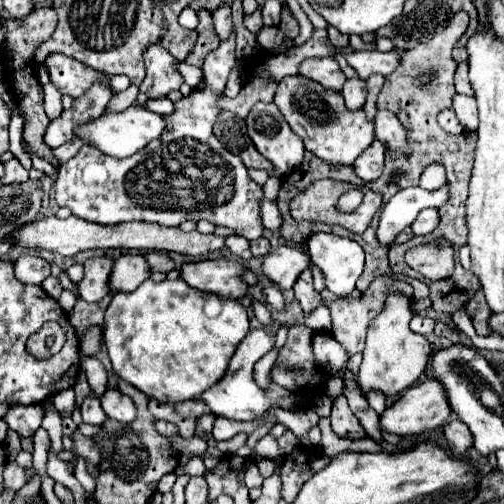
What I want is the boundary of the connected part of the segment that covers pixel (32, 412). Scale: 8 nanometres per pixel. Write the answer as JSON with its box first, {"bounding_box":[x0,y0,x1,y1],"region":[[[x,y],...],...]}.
{"bounding_box":[3,404,43,438],"region":[[[31,404],[31,406],[11,406],[9,412],[3,416],[3,420],[9,424],[11,430],[15,430],[19,436],[31,438],[37,428],[41,426],[43,418],[43,406]]]}

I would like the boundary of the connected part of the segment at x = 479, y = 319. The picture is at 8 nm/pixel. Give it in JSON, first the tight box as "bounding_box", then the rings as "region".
{"bounding_box":[465,290,491,336],"region":[[[477,290],[475,296],[467,302],[465,308],[467,308],[467,314],[469,314],[469,318],[471,318],[477,334],[479,334],[479,336],[489,336],[491,330],[489,330],[489,326],[487,326],[487,318],[491,316],[491,312],[489,312],[489,306],[487,306],[487,302],[485,302],[483,292]]]}

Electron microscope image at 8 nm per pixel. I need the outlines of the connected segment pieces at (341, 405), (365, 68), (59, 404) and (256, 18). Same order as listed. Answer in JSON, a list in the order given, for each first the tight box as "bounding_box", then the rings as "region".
[{"bounding_box":[331,396,365,440],"region":[[[339,396],[333,400],[333,410],[331,410],[331,428],[337,436],[345,438],[345,432],[347,432],[347,438],[351,440],[361,440],[365,438],[365,432],[363,432],[363,426],[359,424],[359,420],[353,416],[353,412],[349,410],[347,406],[347,398],[345,396]]]},{"bounding_box":[347,50,399,78],"region":[[[391,50],[391,52],[353,52],[347,54],[347,62],[349,66],[353,66],[359,74],[359,78],[367,78],[371,74],[391,74],[397,66],[399,66],[399,52]]]},{"bounding_box":[53,388,75,414],"region":[[[67,388],[67,392],[65,392],[65,398],[61,400],[61,398],[53,398],[53,404],[55,404],[55,408],[61,412],[61,414],[67,414],[67,412],[71,412],[73,410],[73,406],[75,406],[75,392],[73,392],[73,388]]]},{"bounding_box":[243,8,263,34],"region":[[[257,8],[253,14],[245,16],[243,24],[245,24],[253,34],[257,34],[257,32],[261,30],[261,26],[263,26],[263,22],[261,22],[261,8]]]}]

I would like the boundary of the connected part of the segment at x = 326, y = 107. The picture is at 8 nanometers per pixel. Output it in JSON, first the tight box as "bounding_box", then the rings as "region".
{"bounding_box":[275,76,373,164],"region":[[[285,76],[275,92],[275,104],[283,112],[287,124],[305,142],[305,148],[317,158],[331,164],[353,164],[355,158],[373,142],[373,122],[369,122],[363,110],[349,112],[339,92],[327,90],[321,84],[305,76]]]}

